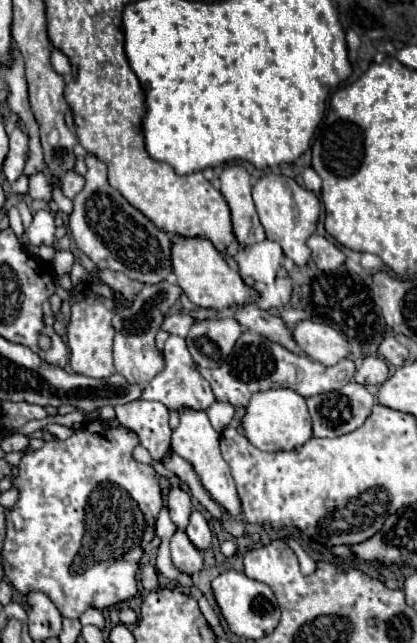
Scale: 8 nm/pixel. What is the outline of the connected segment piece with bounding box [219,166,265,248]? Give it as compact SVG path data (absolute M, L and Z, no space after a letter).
M227 166L221 176L221 194L231 210L231 224L239 246L253 246L265 240L265 230L251 200L251 176L243 166Z

